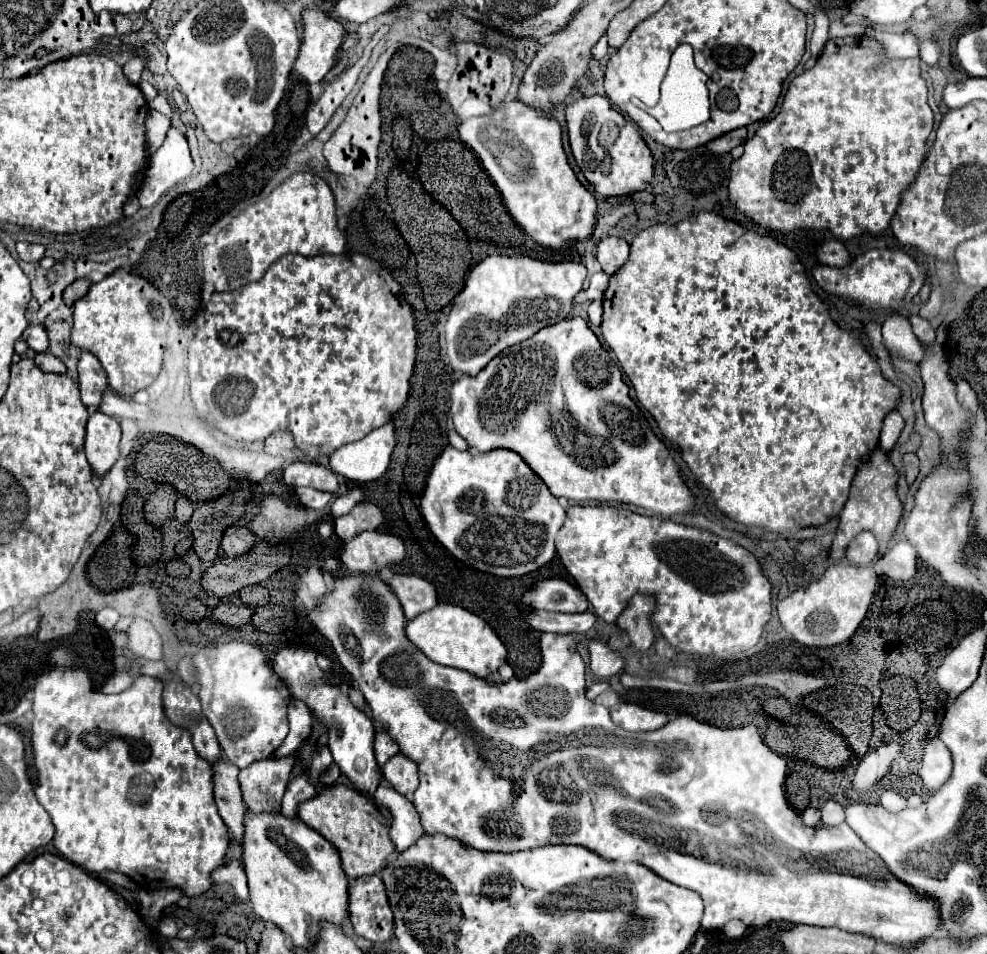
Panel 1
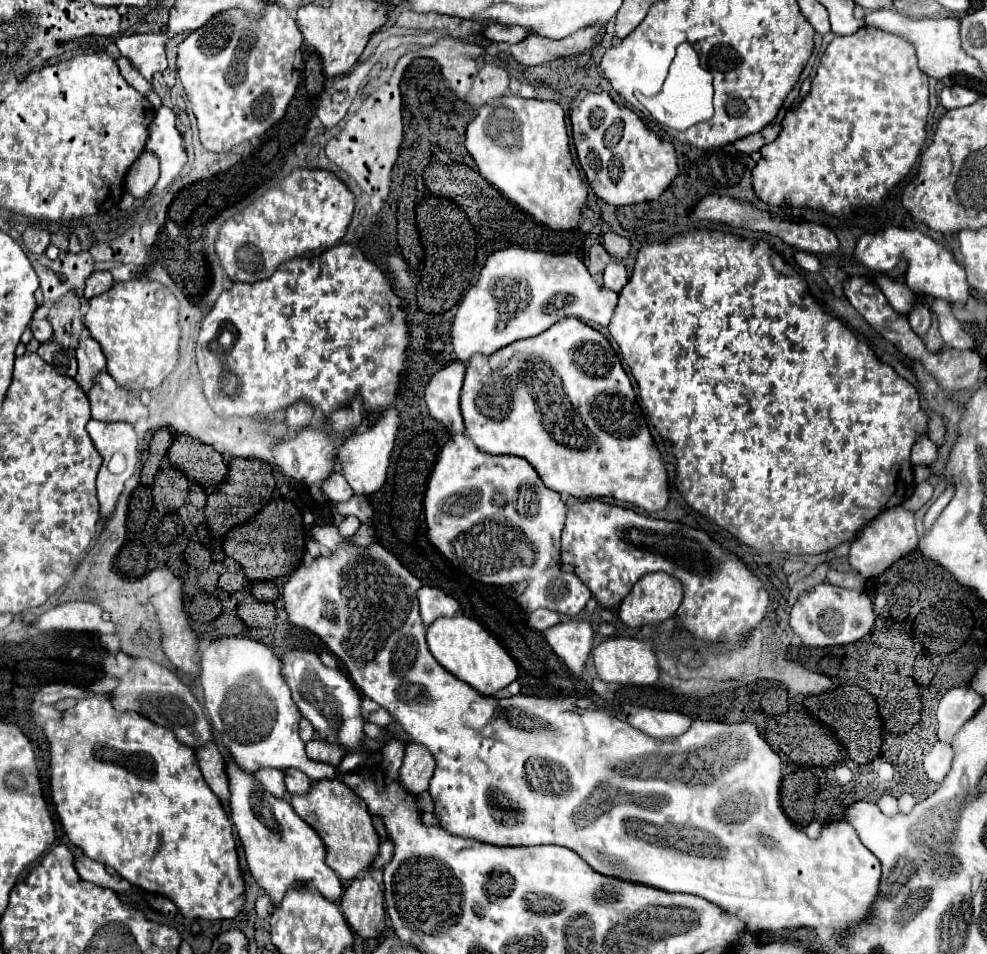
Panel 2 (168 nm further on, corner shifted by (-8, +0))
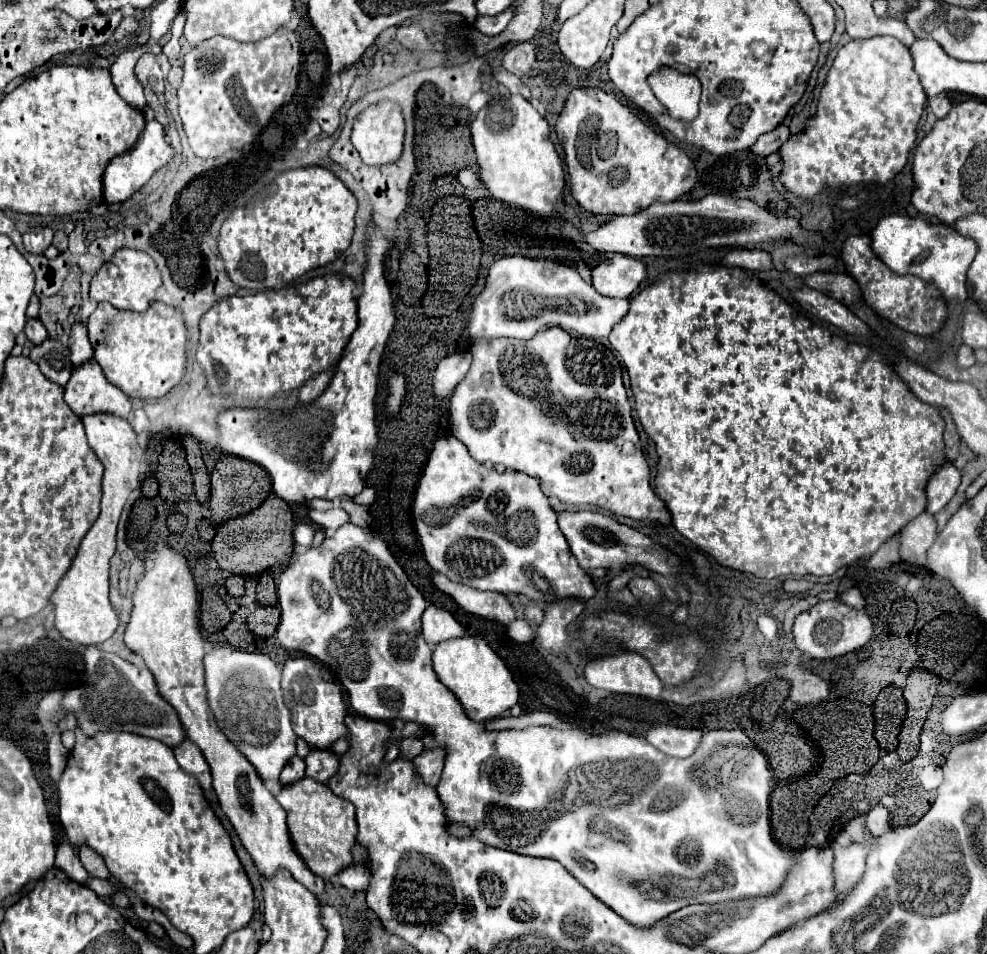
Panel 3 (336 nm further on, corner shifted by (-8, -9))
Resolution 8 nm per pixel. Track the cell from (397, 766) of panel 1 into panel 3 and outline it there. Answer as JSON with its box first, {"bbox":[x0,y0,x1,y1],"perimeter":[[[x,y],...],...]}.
{"bbox":[413,746,445,786],"perimeter":[[[441,746],[429,748],[423,754],[419,754],[417,758],[413,758],[413,764],[415,764],[417,772],[421,774],[421,778],[425,780],[425,784],[437,786],[443,764],[445,764],[445,748],[441,748]]]}

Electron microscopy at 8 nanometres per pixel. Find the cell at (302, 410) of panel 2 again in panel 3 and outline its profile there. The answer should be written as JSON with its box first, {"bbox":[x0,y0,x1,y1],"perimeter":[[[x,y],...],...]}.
{"bbox":[299,368,335,404],"perimeter":[[[329,368],[329,370],[325,370],[325,372],[319,372],[319,374],[315,374],[313,378],[309,378],[309,380],[301,386],[301,390],[299,390],[299,402],[301,402],[301,404],[313,402],[313,400],[327,388],[329,380],[333,378],[333,372],[335,372],[335,368]]]}

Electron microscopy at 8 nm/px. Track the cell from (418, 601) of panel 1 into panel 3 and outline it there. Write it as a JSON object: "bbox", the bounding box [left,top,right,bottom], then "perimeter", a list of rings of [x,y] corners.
{"bbox":[423,606,463,644],"perimeter":[[[429,606],[423,614],[423,638],[427,644],[439,644],[449,638],[463,638],[463,626],[443,608]]]}

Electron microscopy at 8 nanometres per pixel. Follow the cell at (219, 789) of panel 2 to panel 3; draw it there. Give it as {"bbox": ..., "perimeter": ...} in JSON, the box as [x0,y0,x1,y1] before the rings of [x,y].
{"bbox":[173,740,211,790],"perimeter":[[[183,740],[181,744],[177,744],[177,746],[173,748],[173,754],[175,754],[179,766],[181,766],[185,772],[189,772],[189,774],[193,774],[193,776],[197,778],[197,782],[199,782],[199,786],[201,786],[203,790],[211,790],[209,764],[205,762],[201,750],[199,750],[193,742]]]}

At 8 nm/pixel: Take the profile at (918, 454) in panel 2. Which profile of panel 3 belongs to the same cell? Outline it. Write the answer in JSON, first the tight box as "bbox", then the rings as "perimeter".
{"bbox":[927,462,961,516],"perimeter":[[[951,462],[939,468],[935,476],[931,476],[931,482],[927,484],[927,496],[929,496],[927,512],[935,516],[955,496],[959,484],[961,484],[961,472]]]}

